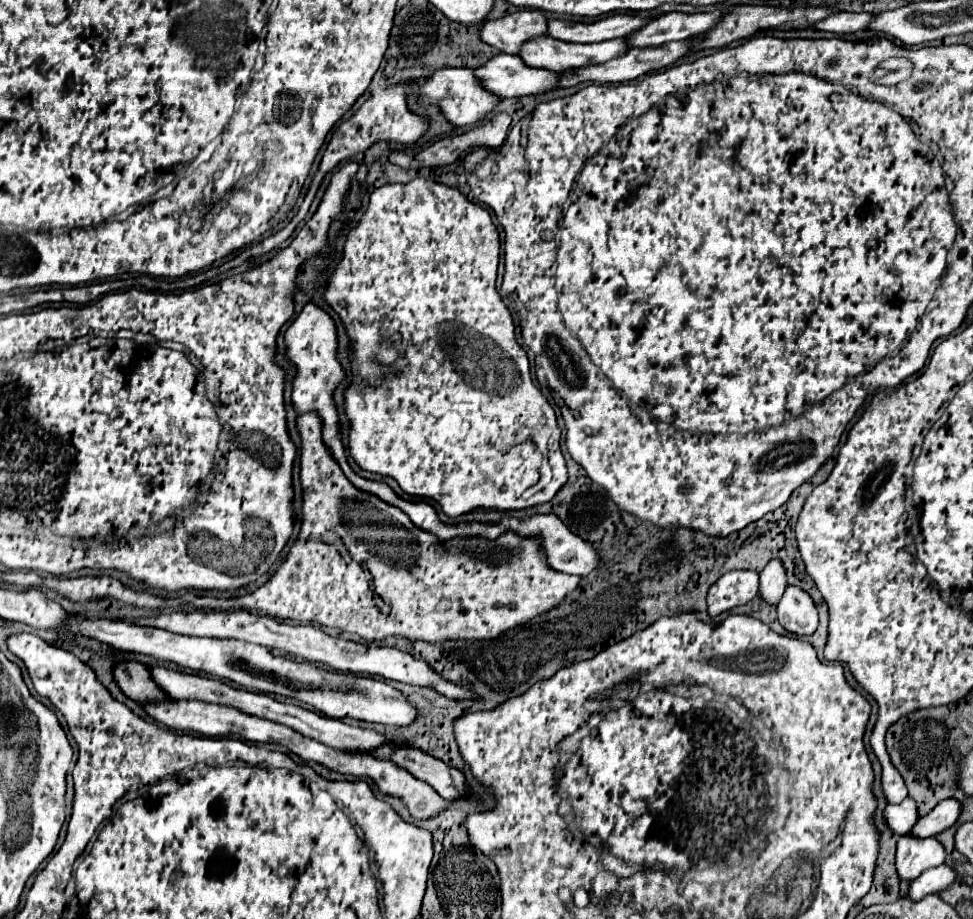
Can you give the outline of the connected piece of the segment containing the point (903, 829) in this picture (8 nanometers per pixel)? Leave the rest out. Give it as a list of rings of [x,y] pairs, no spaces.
[[[906,797],[898,805],[886,805],[884,809],[884,821],[892,829],[894,835],[906,835],[908,829],[918,821],[918,811],[916,811],[916,801]]]

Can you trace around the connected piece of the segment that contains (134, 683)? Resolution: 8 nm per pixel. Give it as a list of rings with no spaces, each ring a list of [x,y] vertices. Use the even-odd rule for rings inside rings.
[[[120,661],[114,665],[112,673],[126,697],[140,703],[152,699],[152,677],[146,665],[138,661]]]

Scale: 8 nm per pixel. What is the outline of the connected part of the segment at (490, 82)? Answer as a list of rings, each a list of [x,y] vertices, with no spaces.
[[[498,53],[488,63],[474,69],[474,77],[478,79],[482,89],[500,99],[506,99],[544,93],[558,83],[560,73],[528,69],[520,61],[520,57]]]

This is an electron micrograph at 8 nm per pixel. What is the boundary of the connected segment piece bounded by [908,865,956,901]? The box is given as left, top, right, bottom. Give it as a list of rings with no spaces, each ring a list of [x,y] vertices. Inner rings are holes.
[[[938,865],[938,867],[926,869],[920,877],[916,877],[910,883],[908,899],[916,901],[916,899],[922,899],[922,897],[926,897],[930,893],[938,893],[938,891],[946,889],[954,879],[956,879],[954,869],[950,869],[946,865]]]

